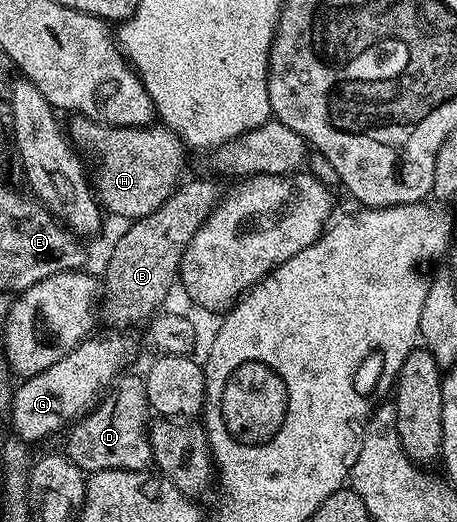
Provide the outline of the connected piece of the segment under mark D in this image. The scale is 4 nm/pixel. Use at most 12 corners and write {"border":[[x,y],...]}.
{"border":[[118,377],[68,429],[82,473],[144,472],[153,464],[145,379]]}

